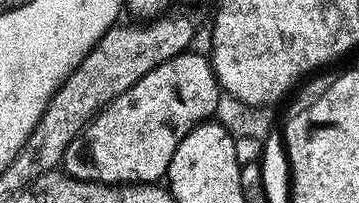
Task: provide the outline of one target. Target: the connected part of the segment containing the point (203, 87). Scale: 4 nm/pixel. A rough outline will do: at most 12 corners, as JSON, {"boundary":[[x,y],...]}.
{"boundary":[[205,55],[148,71],[90,122],[101,183],[161,181],[213,117]]}

